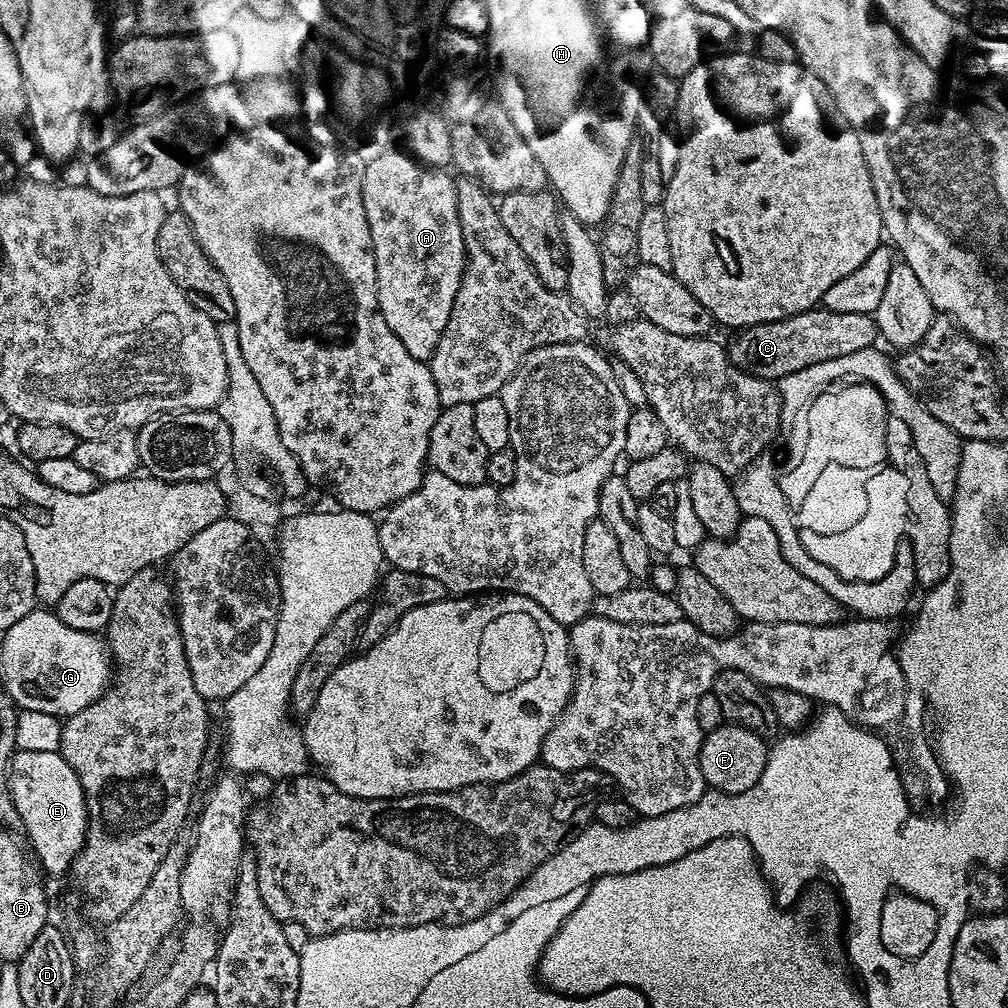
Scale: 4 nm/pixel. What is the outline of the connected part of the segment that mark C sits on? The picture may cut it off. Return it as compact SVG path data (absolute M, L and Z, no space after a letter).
M817 306L802 314L794 314L778 322L755 324L739 329L732 341L727 341L728 356L746 374L754 374L763 380L779 382L786 374L806 370L818 362L830 362L830 358L843 358L877 343L875 315L838 314Z

